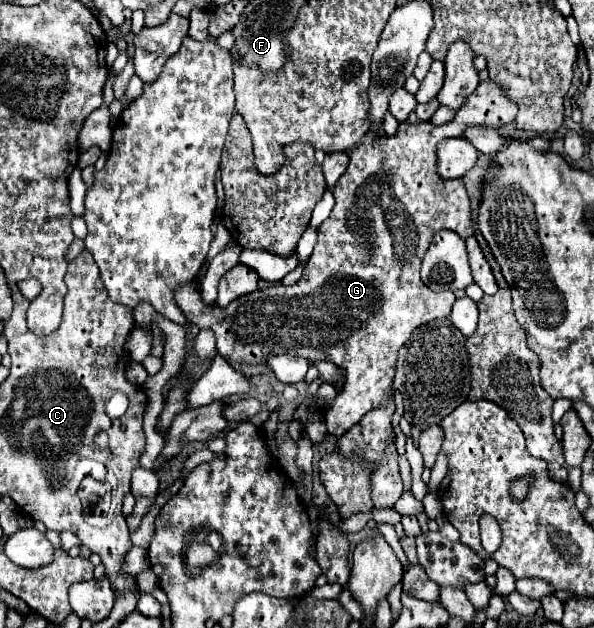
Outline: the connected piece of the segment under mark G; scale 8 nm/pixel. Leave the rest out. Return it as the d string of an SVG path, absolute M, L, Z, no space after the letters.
M483 81L449 123L435 127L429 121L419 121L417 115L411 113L399 125L397 135L389 137L387 143L379 145L371 137L365 137L363 143L359 143L349 155L349 167L333 191L335 207L329 219L319 227L317 245L307 261L303 277L295 285L271 285L257 289L231 301L225 309L219 305L209 307L201 303L197 287L183 285L175 291L177 305L199 329L211 329L215 333L217 351L229 363L265 365L267 357L293 349L299 357L311 363L333 361L335 365L343 367L347 371L347 385L325 415L329 435L343 435L367 411L379 407L385 401L387 391L393 389L397 351L407 343L411 333L421 325L447 317L455 301L455 293L429 291L419 275L421 259L437 231L453 229L463 239L475 233L471 203L463 181L441 179L437 173L437 143L447 137L461 137L469 125L499 129L501 125L511 123L515 113L515 103L511 103L493 81Z

